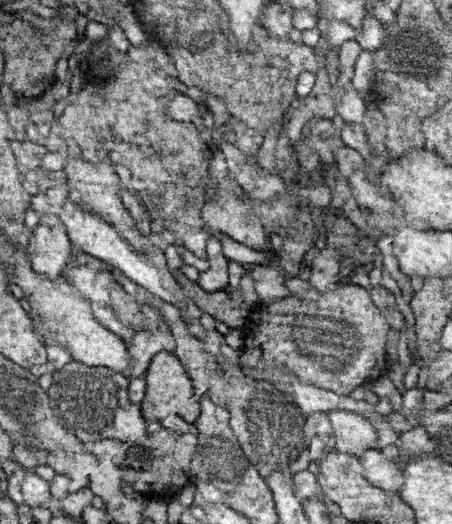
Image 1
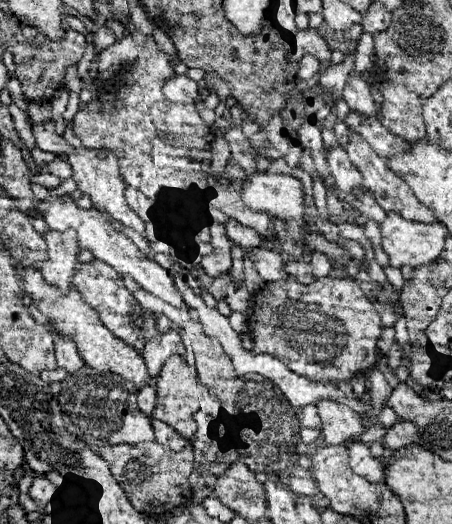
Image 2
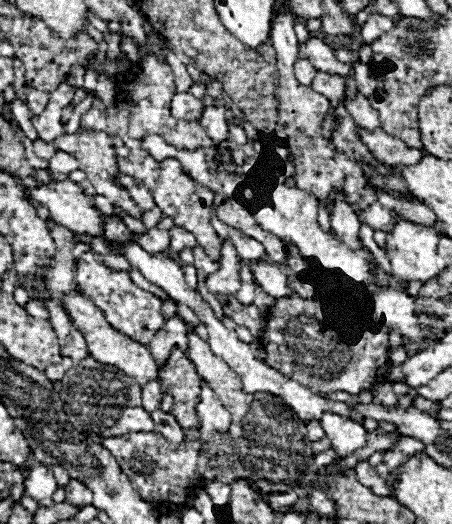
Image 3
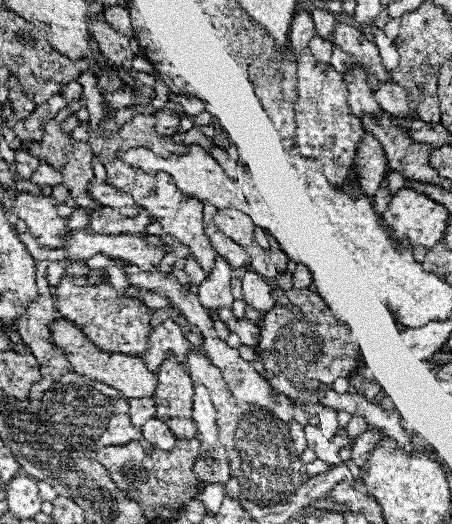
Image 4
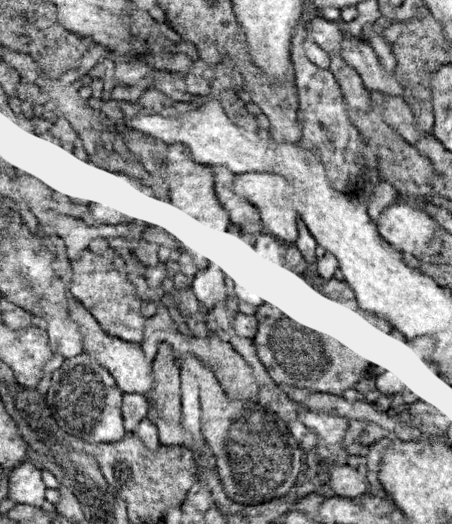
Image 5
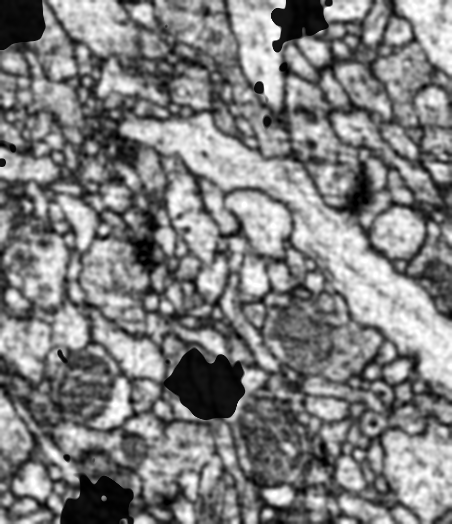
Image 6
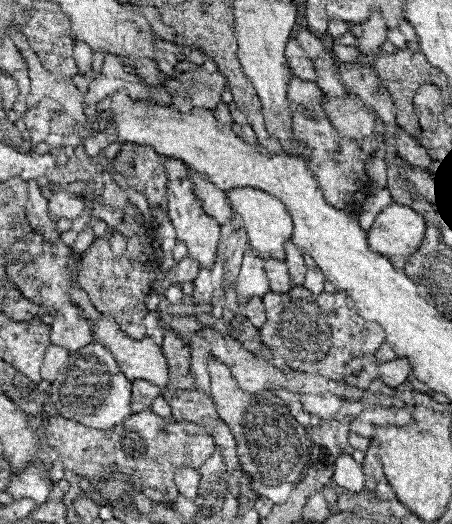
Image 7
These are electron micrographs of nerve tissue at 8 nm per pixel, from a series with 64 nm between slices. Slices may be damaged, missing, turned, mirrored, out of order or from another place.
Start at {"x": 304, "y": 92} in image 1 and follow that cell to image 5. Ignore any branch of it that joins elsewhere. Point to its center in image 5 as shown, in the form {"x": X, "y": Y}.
{"x": 315, "y": 53}

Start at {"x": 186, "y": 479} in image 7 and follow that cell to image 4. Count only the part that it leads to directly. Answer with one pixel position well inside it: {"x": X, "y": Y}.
{"x": 194, "y": 511}

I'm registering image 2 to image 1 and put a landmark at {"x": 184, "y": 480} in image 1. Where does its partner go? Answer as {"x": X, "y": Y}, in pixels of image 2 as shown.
{"x": 180, "y": 497}

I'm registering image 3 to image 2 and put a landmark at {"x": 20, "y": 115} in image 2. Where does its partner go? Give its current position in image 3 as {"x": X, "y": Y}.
{"x": 23, "y": 109}

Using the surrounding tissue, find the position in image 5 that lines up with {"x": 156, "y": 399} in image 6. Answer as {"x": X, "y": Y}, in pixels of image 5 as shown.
{"x": 143, "y": 417}

